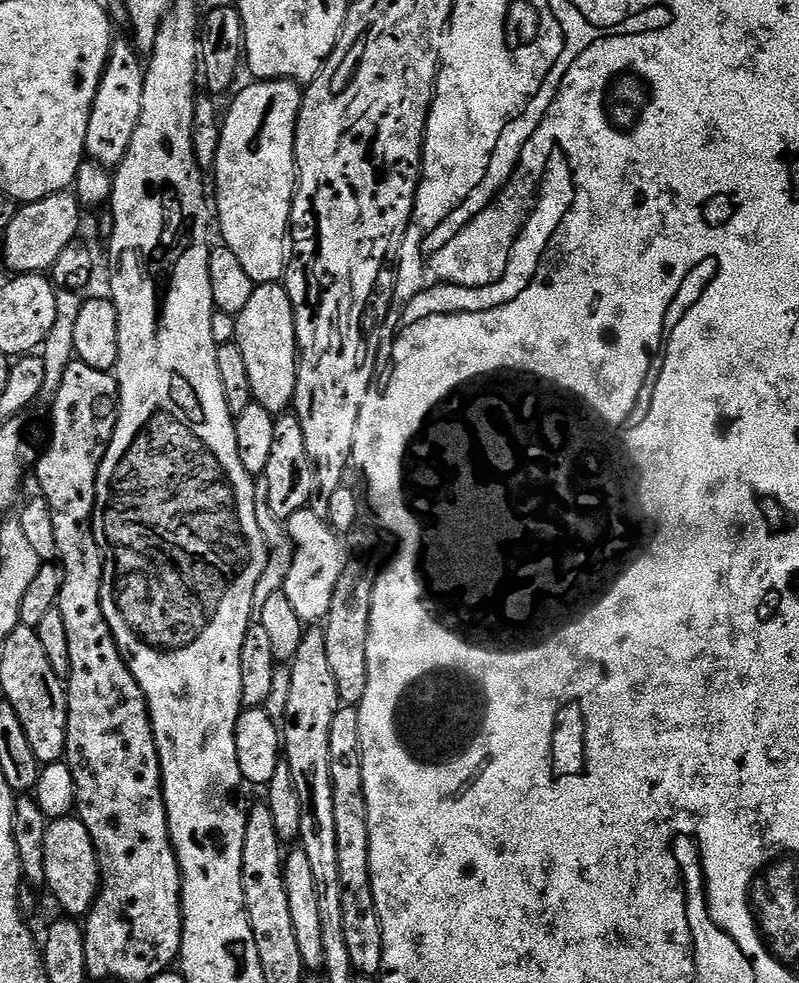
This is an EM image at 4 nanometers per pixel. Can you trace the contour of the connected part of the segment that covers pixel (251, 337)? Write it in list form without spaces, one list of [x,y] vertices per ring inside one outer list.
[[[283,283],[257,284],[250,302],[236,318],[235,343],[242,350],[242,359],[250,374],[252,399],[273,414],[284,414],[296,399],[298,349],[296,347],[296,315],[290,294]]]

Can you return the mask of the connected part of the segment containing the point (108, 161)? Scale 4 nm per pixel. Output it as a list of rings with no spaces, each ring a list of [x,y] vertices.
[[[115,39],[108,56],[98,94],[91,108],[90,123],[87,127],[85,153],[104,168],[119,167],[122,158],[129,152],[142,112],[142,95],[145,90],[145,67],[137,49],[128,41]]]

